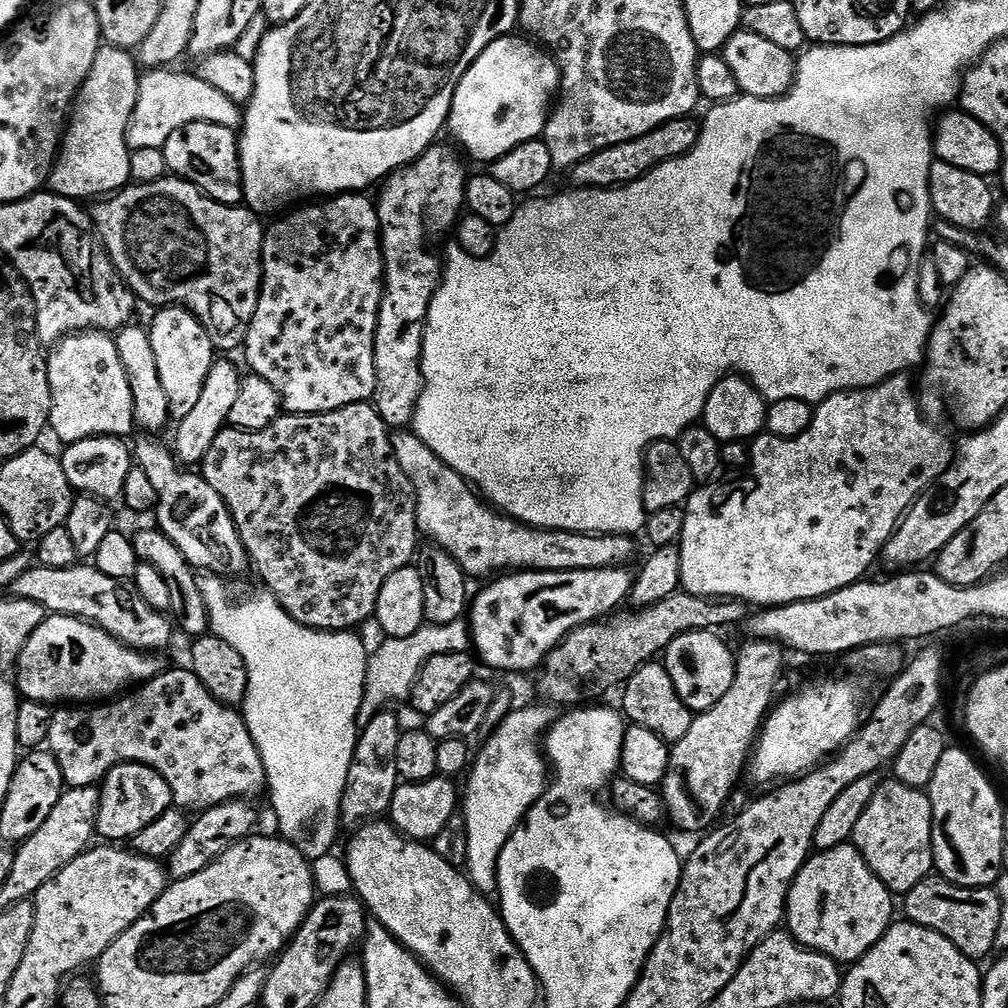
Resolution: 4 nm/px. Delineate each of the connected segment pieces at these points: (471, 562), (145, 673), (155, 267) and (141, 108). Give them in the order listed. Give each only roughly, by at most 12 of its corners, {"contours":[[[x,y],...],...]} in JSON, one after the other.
{"contours":[[[415,431],[392,436],[416,527],[469,578],[623,568],[631,535],[534,528]],[[49,615],[18,688],[49,706],[104,702],[166,664],[96,624]],[[165,178],[101,199],[95,235],[137,301],[244,343],[265,225]],[[198,74],[141,75],[129,149],[163,148],[194,122],[241,127],[235,104]]]}

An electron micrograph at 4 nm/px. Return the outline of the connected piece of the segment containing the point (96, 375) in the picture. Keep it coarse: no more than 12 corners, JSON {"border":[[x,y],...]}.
{"border":[[57,340],[48,422],[61,445],[128,438],[136,419],[116,341]]}

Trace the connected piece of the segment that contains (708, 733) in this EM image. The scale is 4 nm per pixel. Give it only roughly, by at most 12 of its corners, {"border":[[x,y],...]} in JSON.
{"border":[[748,638],[730,690],[671,745],[673,826],[721,819],[777,699],[785,649]]}

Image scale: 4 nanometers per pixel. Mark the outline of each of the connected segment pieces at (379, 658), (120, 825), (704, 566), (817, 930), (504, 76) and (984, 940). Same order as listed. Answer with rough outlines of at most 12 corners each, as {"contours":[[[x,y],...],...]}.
{"contours":[[[425,623],[368,658],[363,730],[407,701],[434,654],[468,652],[467,623]],[[145,764],[99,781],[96,836],[128,842],[167,808],[172,791]],[[911,375],[761,434],[686,505],[680,587],[869,575],[954,459]],[[849,842],[809,855],[786,928],[851,966],[893,893]],[[509,34],[478,54],[446,128],[476,160],[544,135],[551,52]],[[939,874],[903,893],[911,923],[983,962],[997,951],[995,887]]]}

